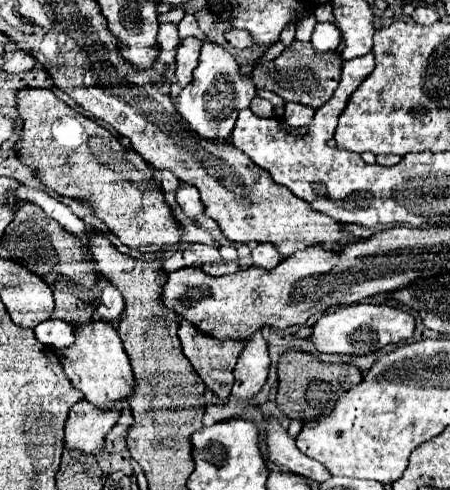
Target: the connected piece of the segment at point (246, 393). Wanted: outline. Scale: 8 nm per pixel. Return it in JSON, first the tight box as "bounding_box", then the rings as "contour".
{"bounding_box":[233,331,269,399],"contour":[[[257,331],[243,353],[239,355],[239,361],[235,365],[235,385],[233,385],[233,397],[237,399],[251,399],[261,391],[261,387],[267,381],[267,369],[269,369],[269,353],[267,353],[267,341],[263,339],[261,331]]]}

